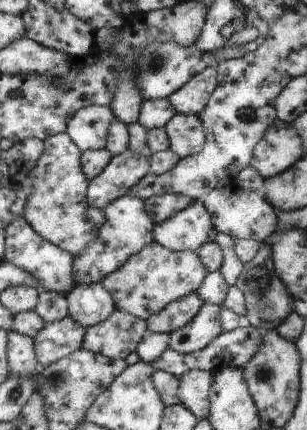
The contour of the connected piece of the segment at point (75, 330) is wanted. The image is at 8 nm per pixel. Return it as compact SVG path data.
M71 316L48 324L35 338L41 367L48 368L85 348L88 331Z

